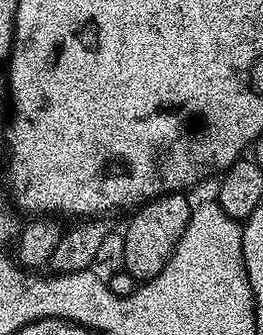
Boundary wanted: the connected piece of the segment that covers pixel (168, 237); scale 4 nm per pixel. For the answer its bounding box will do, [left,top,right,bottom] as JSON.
[121,193,192,281]

